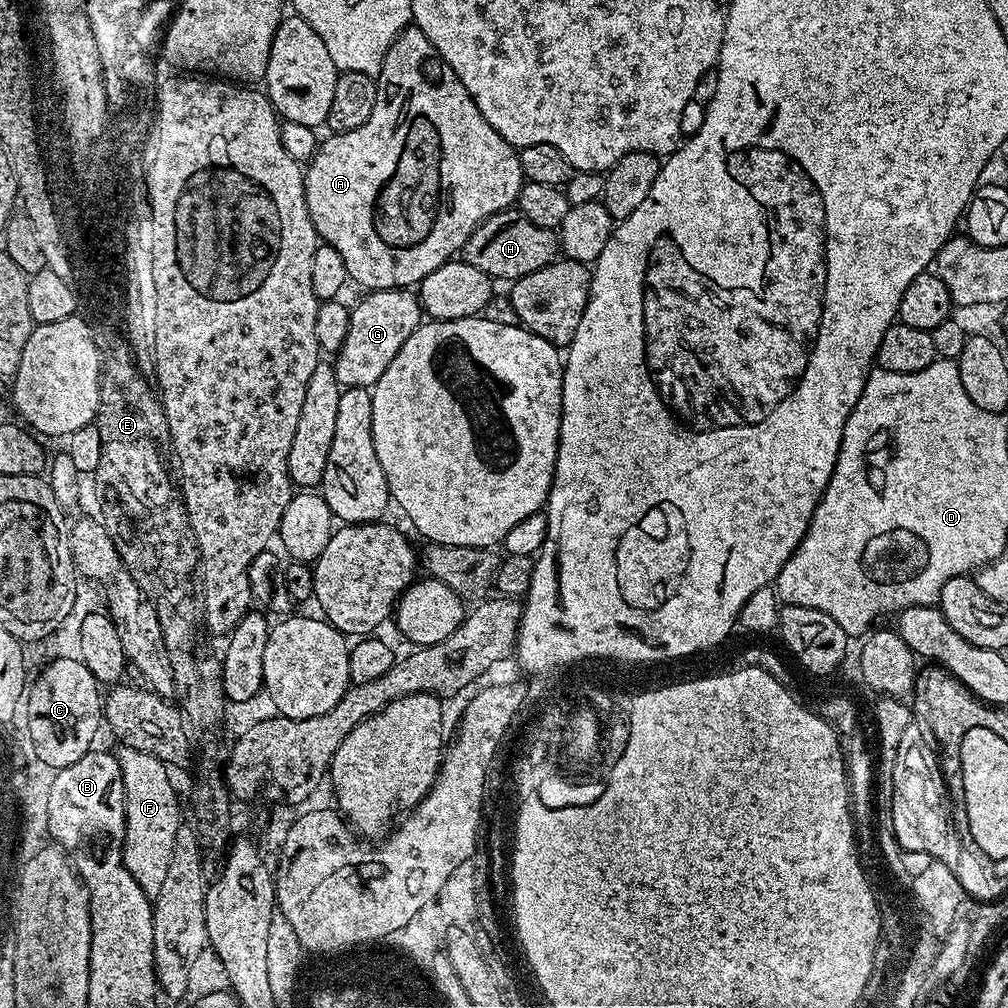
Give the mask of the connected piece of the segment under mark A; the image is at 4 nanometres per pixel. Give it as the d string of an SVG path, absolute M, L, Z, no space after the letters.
M415 26L403 28L394 38L394 42L386 50L386 58L380 67L379 76L375 77L378 98L374 102L374 114L362 126L358 126L349 132L328 134L319 141L315 154L307 161L304 174L304 193L306 194L306 206L310 218L314 222L314 230L317 237L323 243L334 246L338 254L342 254L342 262L346 262L346 270L351 283L364 290L379 290L381 288L411 289L419 285L426 278L426 274L434 274L438 266L447 264L463 249L464 243L470 238L470 234L484 219L499 212L511 209L520 199L520 189L526 181L520 165L520 153L512 145L508 144L482 118L478 106L470 98L466 86L450 70L450 66L440 57L440 51L422 34L422 30Z

